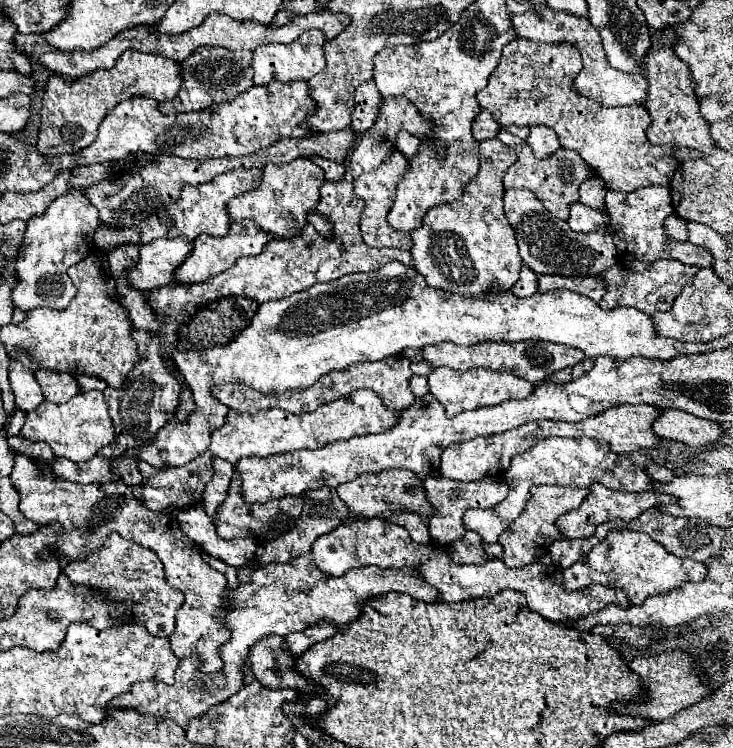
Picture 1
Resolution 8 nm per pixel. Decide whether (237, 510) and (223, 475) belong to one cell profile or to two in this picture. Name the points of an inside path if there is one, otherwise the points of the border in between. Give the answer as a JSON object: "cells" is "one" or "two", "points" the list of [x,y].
{"cells":"two","points":[[215,520],[218,515],[218,510],[221,508],[221,505],[226,501],[234,472]]}

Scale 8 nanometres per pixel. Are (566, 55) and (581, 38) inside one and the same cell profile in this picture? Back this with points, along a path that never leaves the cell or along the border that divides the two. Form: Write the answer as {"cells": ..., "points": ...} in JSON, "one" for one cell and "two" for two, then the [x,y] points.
{"cells":"two","points":[[530,41],[539,42],[541,45],[568,43],[576,46],[577,51],[580,51],[583,64],[580,73],[573,79],[573,89],[577,94]]}

